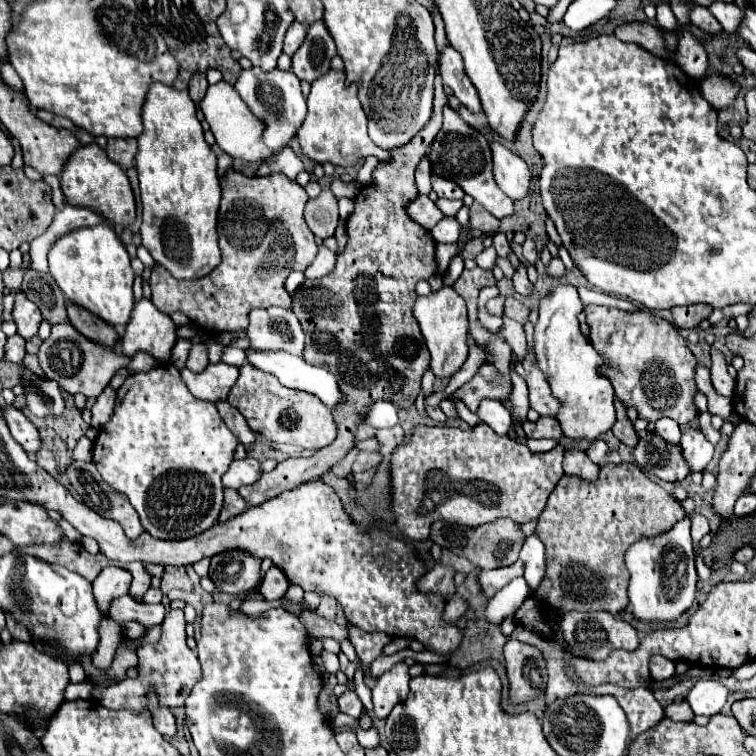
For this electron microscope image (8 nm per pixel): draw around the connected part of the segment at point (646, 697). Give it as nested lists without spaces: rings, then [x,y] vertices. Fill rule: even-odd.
[[[601,685],[595,687],[591,691],[581,691],[581,693],[593,693],[593,695],[605,695],[611,693],[613,697],[617,697],[617,701],[621,703],[621,707],[627,711],[629,717],[629,725],[633,727],[633,737],[647,731],[649,727],[657,725],[665,713],[663,707],[659,705],[659,701],[653,697],[651,689],[647,687],[637,687],[637,689],[621,689],[617,685]]]

